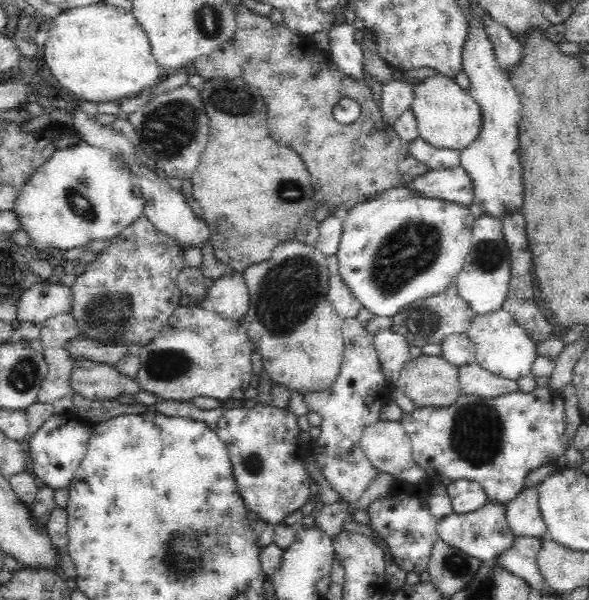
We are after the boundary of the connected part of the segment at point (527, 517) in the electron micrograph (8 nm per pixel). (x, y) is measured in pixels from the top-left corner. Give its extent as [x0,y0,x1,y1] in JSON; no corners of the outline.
[506,484,547,539]

